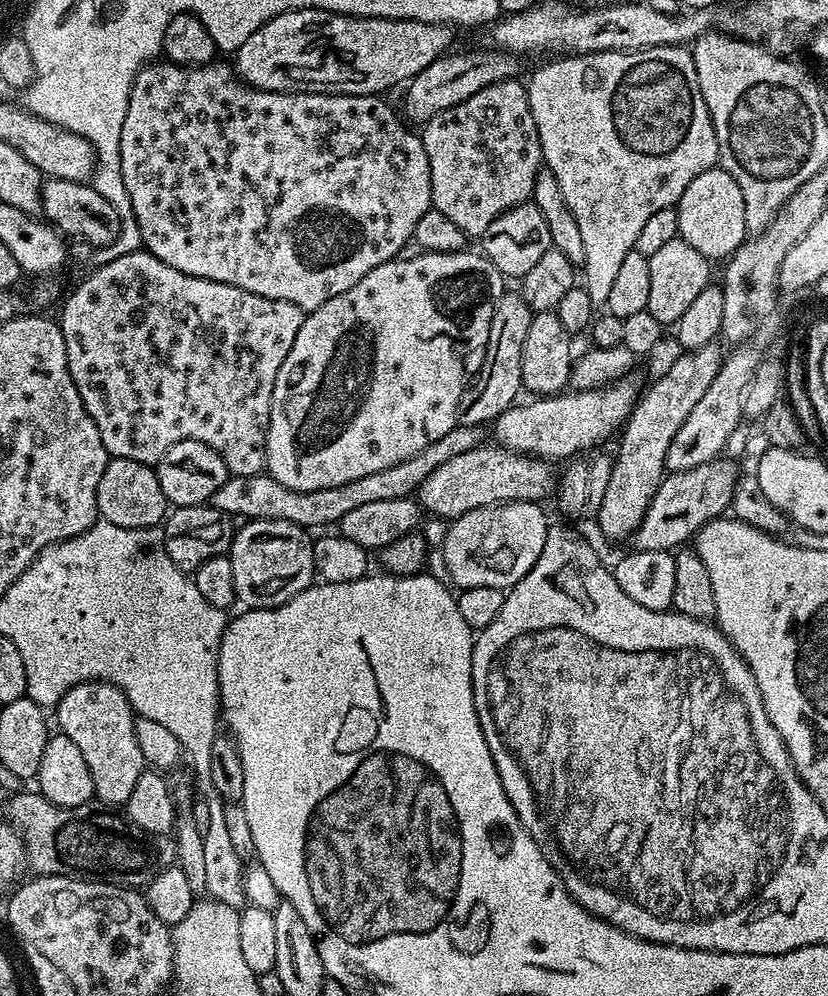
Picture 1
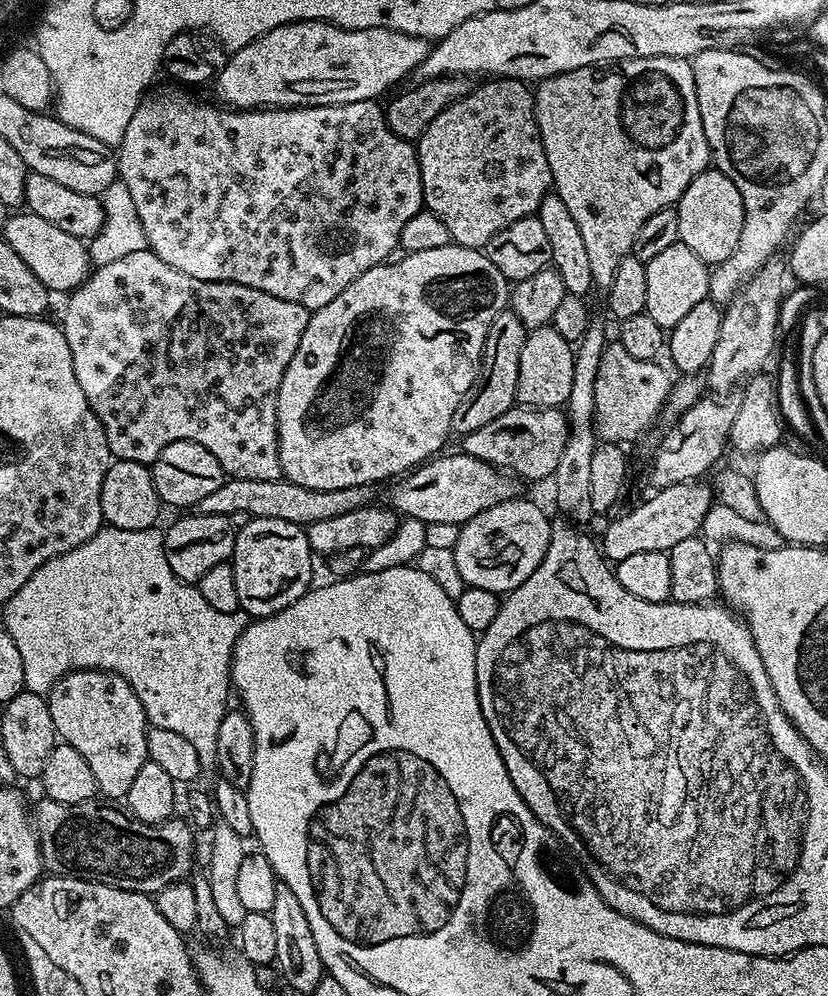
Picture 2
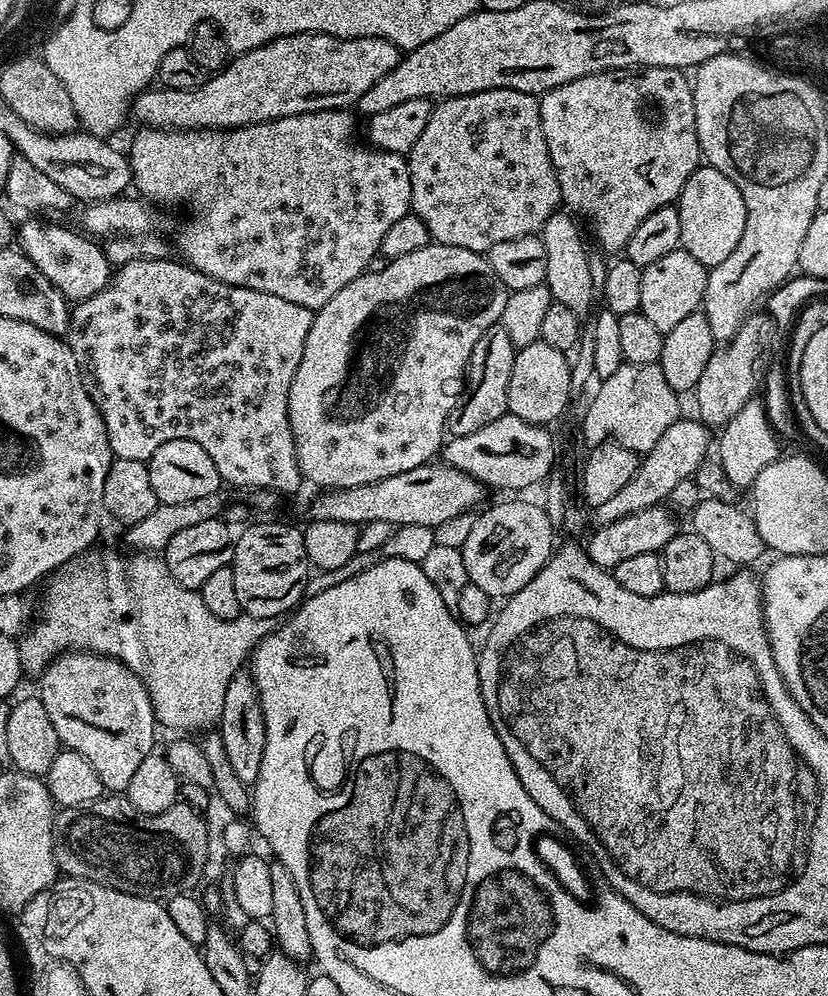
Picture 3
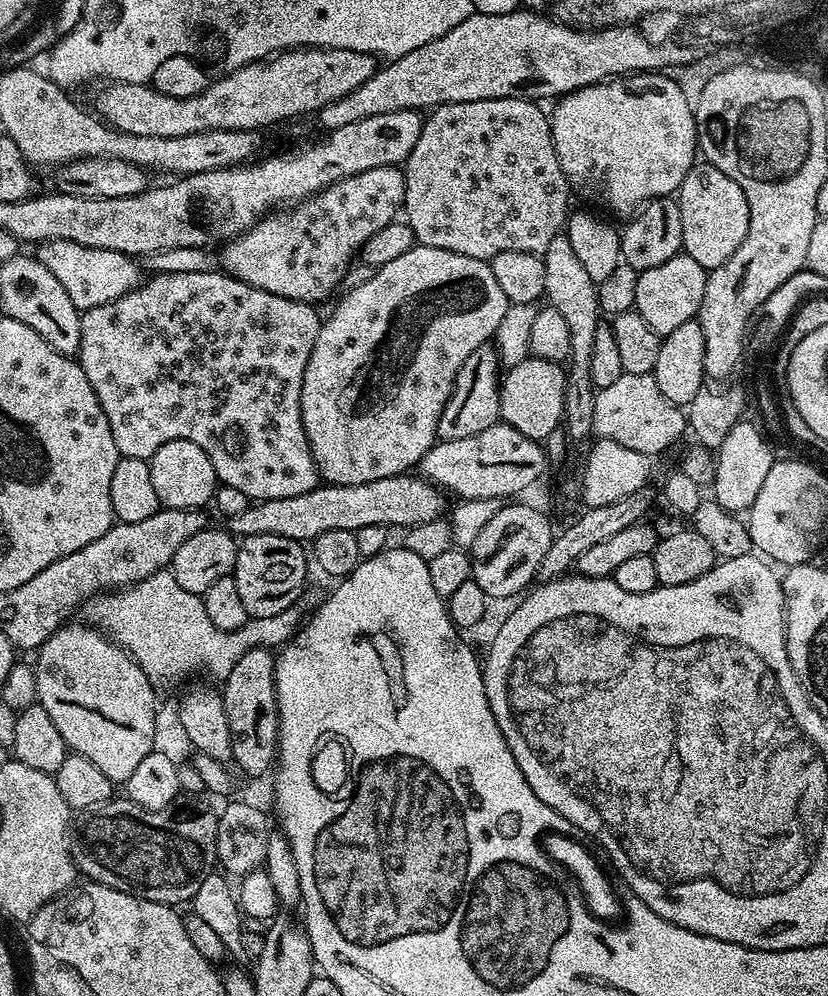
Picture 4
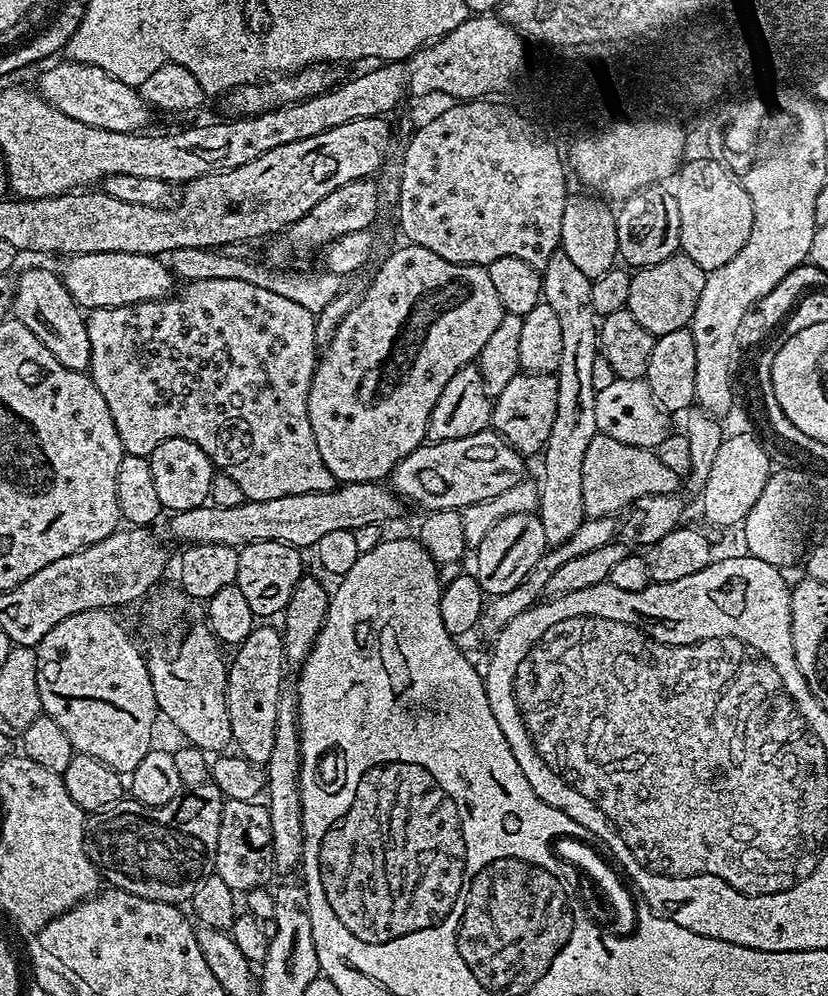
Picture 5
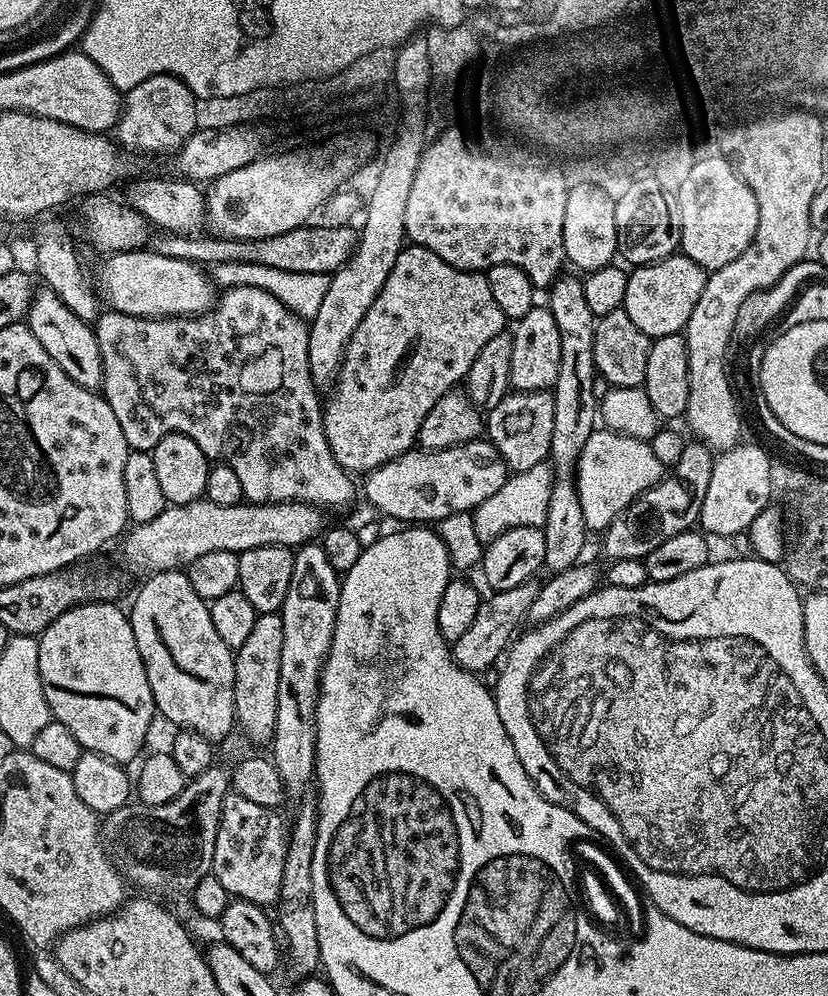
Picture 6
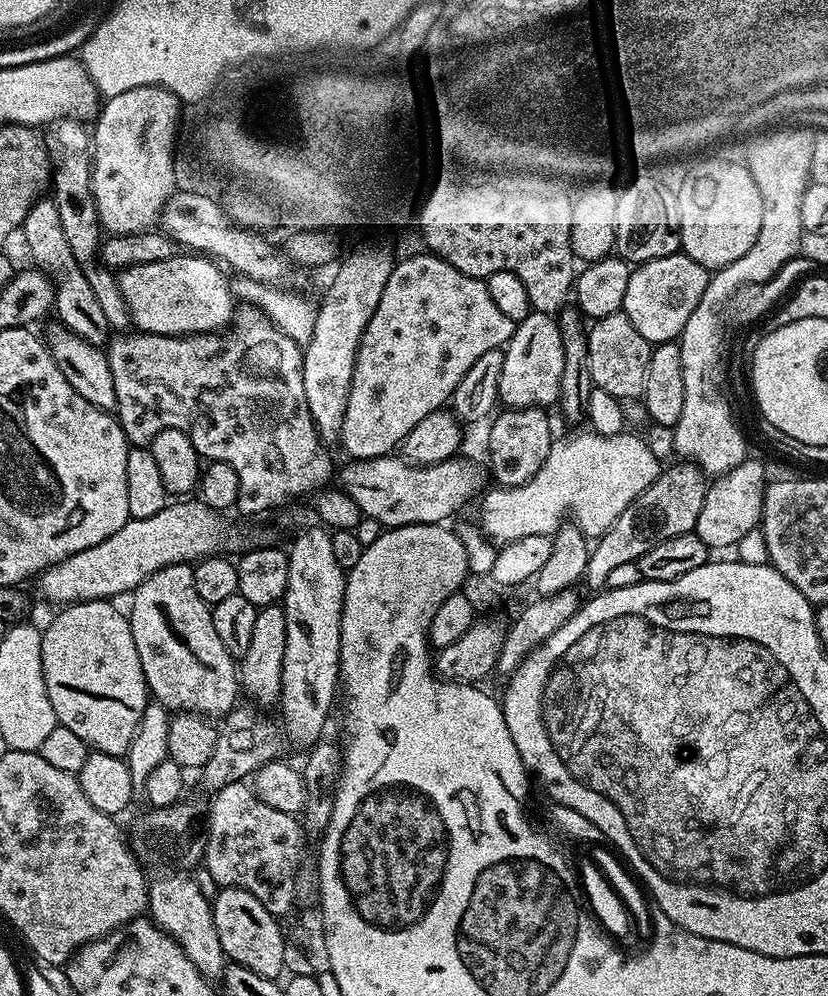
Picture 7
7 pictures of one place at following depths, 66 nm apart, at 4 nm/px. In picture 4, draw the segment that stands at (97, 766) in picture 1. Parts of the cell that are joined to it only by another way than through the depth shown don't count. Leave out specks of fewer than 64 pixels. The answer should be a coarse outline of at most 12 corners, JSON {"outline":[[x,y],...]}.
{"outline":[[84,622],[35,653],[36,700],[113,785],[153,752],[153,681]]}

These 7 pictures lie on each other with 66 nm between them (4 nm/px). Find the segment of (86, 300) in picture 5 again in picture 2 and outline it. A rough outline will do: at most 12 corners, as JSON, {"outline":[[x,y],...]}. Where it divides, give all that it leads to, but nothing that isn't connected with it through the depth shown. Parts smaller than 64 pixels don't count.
{"outline":[[25,211],[2,238],[49,293],[90,275],[87,243]]}

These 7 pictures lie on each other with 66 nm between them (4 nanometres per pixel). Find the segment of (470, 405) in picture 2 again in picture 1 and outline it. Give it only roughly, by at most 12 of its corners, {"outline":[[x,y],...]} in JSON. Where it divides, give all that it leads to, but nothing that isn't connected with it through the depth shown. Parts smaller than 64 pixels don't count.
{"outline":[[505,291],[456,423],[491,425],[522,392],[534,313]]}

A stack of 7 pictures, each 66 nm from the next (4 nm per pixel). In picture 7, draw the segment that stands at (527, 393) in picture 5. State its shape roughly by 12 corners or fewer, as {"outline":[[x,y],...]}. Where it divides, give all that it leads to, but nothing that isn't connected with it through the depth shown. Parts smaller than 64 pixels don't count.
{"outline":[[510,408],[487,425],[499,487],[542,470],[554,439],[543,408]]}

